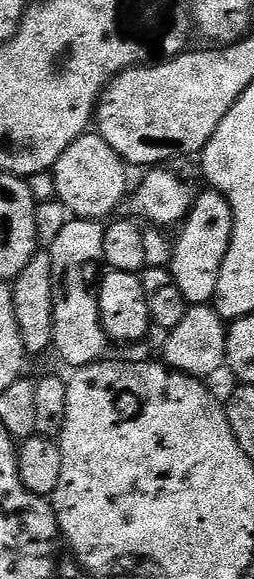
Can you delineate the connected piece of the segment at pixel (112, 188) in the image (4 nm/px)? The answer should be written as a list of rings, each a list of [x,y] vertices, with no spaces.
[[[98,134],[78,136],[59,155],[59,161],[55,163],[53,175],[55,175],[56,194],[54,195],[72,217],[102,221],[110,217],[112,215],[110,212],[114,208],[118,209],[124,201],[129,190],[126,170],[128,171],[125,161],[111,149],[102,136]]]

